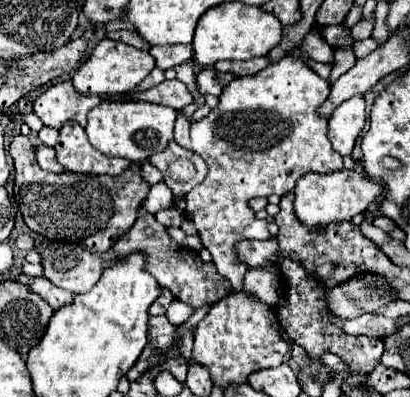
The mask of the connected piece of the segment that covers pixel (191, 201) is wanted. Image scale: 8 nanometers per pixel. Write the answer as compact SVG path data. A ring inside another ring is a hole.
M284 57L256 75L232 79L218 97L218 107L202 121L190 125L192 149L206 161L208 175L186 195L186 217L196 225L202 245L210 251L216 269L232 283L234 291L242 291L244 273L248 271L248 265L240 261L234 245L242 239L270 239L268 222L255 216L248 207L248 201L252 197L268 197L272 193L284 195L292 191L296 181L308 171L330 173L342 167L342 155L336 153L328 141L328 121L318 113L318 107L326 101L328 93L330 83L316 75L302 59Z

